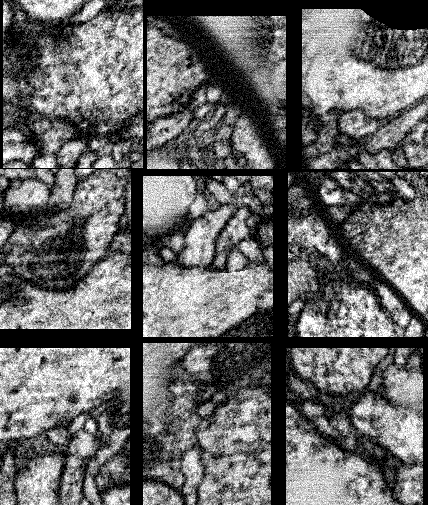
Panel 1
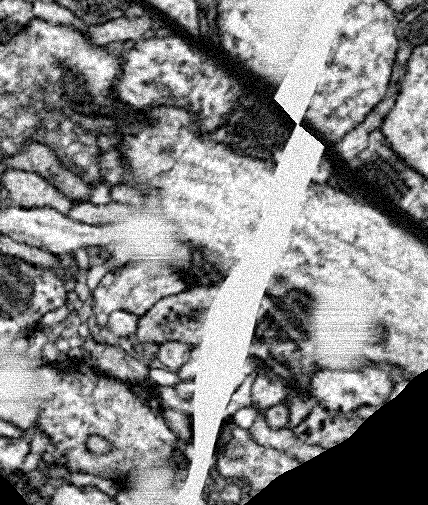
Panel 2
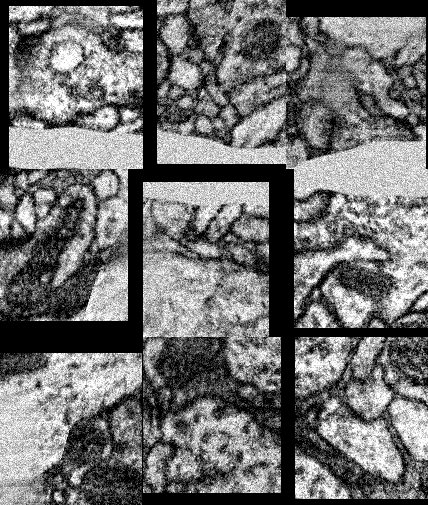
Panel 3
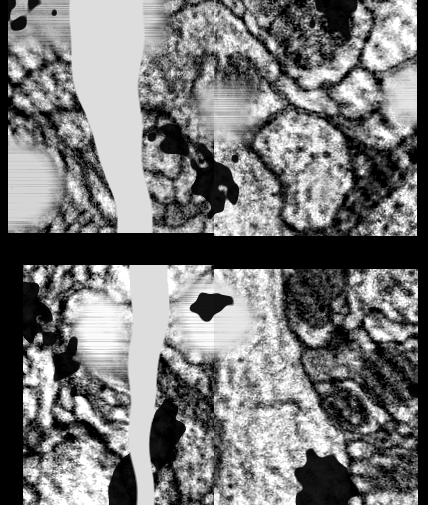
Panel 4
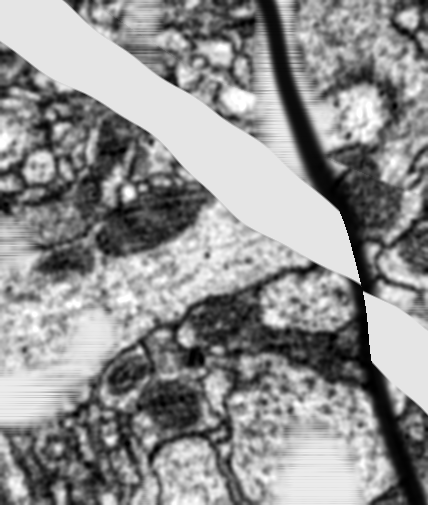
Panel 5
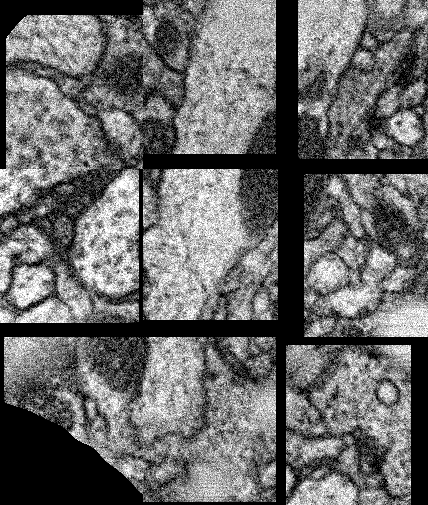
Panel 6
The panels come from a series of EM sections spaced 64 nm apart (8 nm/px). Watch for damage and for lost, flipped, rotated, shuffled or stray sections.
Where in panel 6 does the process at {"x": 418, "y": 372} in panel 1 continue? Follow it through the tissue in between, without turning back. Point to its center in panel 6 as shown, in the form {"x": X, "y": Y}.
{"x": 29, "y": 282}

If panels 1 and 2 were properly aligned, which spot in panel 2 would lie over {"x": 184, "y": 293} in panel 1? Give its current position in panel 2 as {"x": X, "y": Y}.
{"x": 245, "y": 221}

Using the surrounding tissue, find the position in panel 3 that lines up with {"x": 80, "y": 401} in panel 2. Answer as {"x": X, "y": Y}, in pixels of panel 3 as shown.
{"x": 112, "y": 82}

